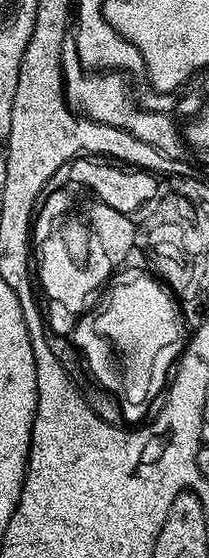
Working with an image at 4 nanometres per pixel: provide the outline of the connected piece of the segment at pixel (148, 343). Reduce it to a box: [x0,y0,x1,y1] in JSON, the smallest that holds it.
[75,268,185,422]

